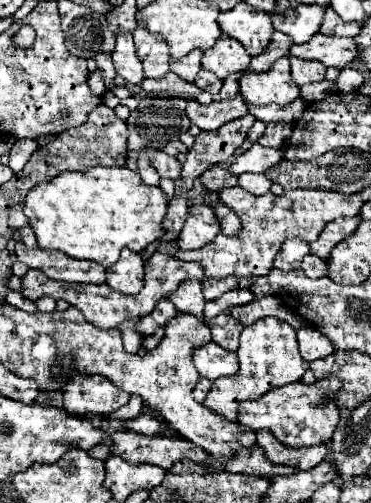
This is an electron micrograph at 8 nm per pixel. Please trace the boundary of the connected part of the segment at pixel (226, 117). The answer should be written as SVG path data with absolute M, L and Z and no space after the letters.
M242 96L218 100L218 102L212 102L210 106L188 102L186 114L190 122L196 124L200 130L218 130L222 124L248 114L248 106L246 102L242 102Z

